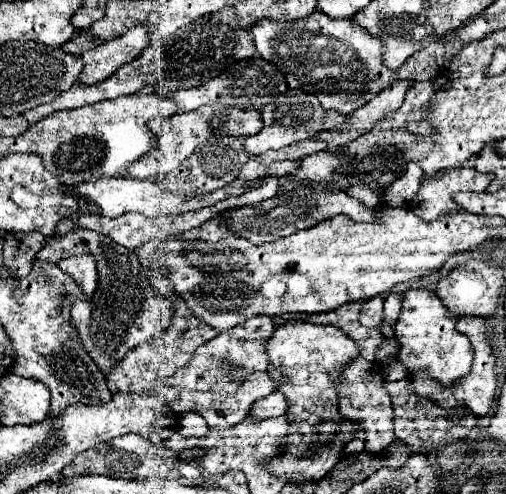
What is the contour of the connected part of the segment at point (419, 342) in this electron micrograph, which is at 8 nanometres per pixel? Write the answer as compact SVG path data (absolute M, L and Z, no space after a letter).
M407 289L401 297L403 307L395 325L395 339L401 345L397 359L409 371L417 369L429 371L431 377L443 387L453 385L457 379L469 373L473 361L473 347L469 339L457 333L455 329L457 317L453 317L447 311L447 307L439 301L439 297L429 289Z

